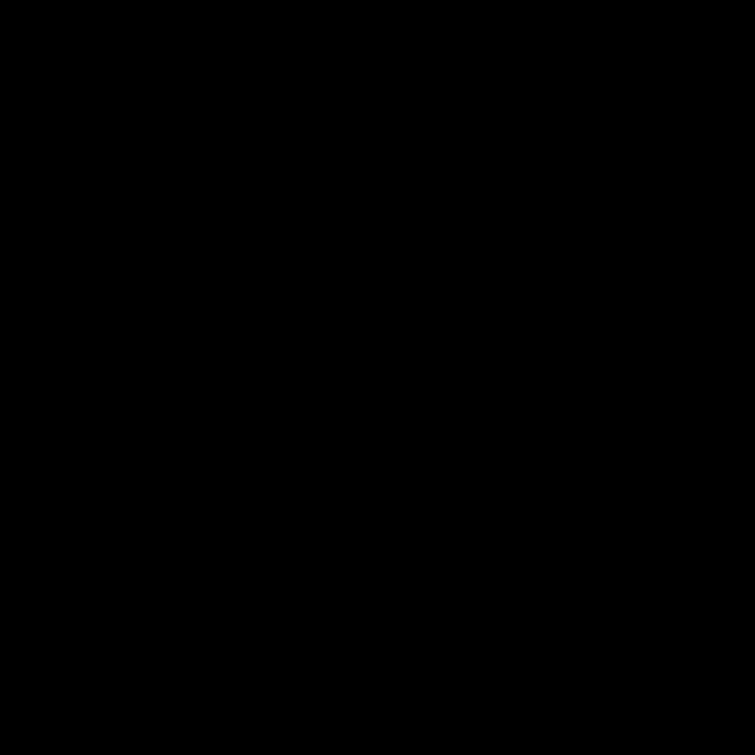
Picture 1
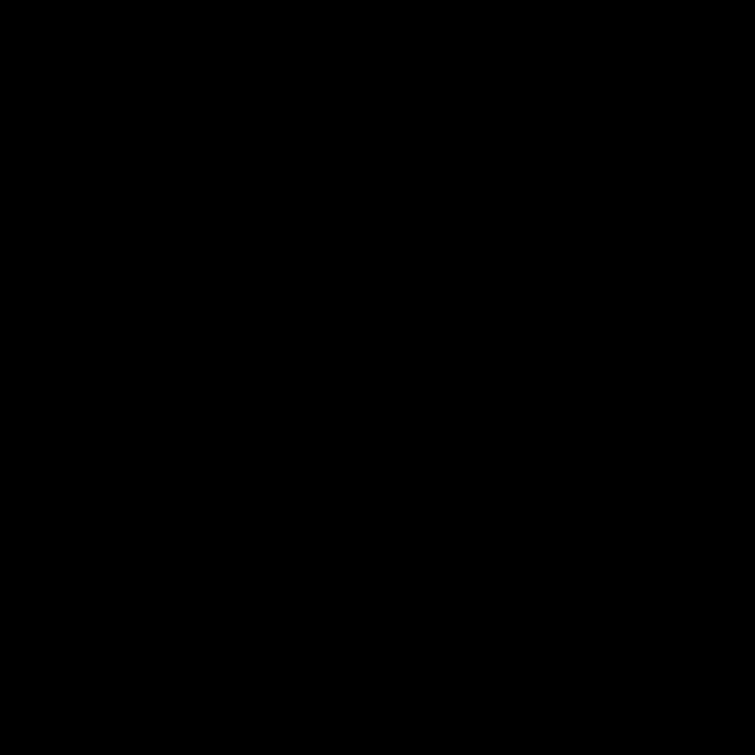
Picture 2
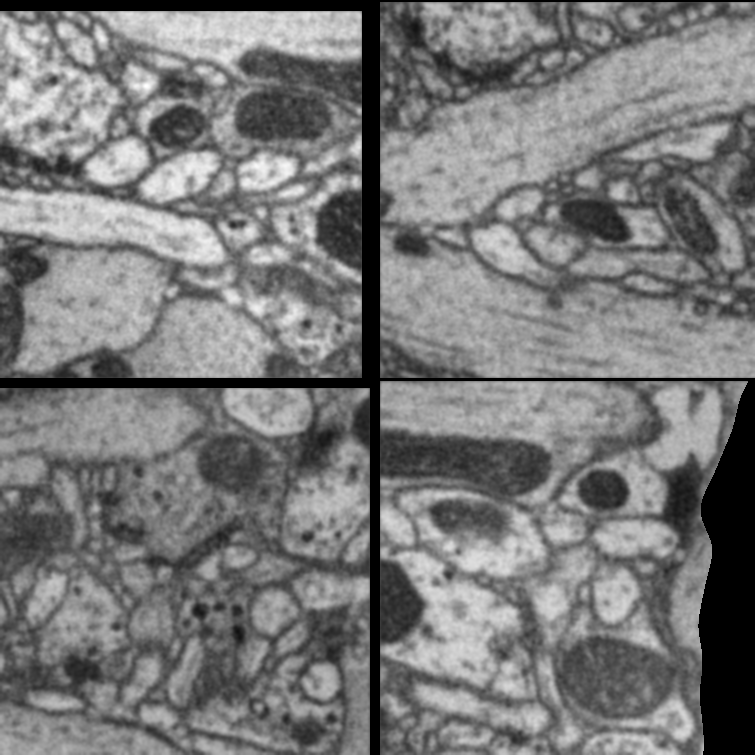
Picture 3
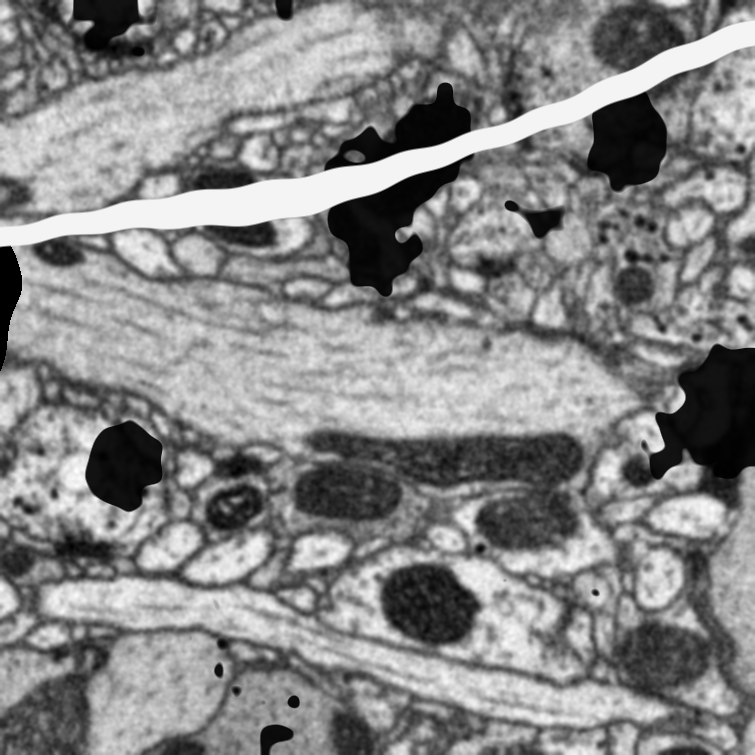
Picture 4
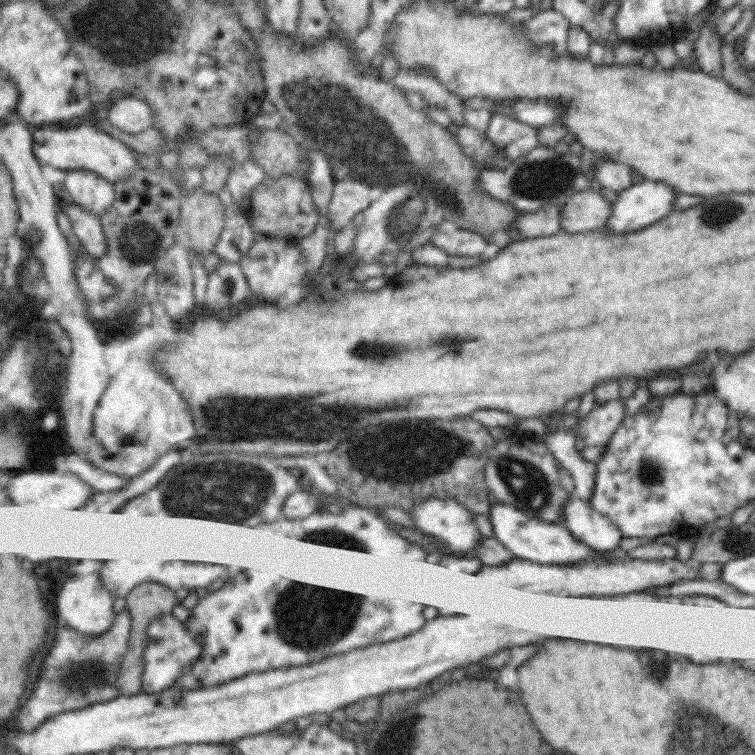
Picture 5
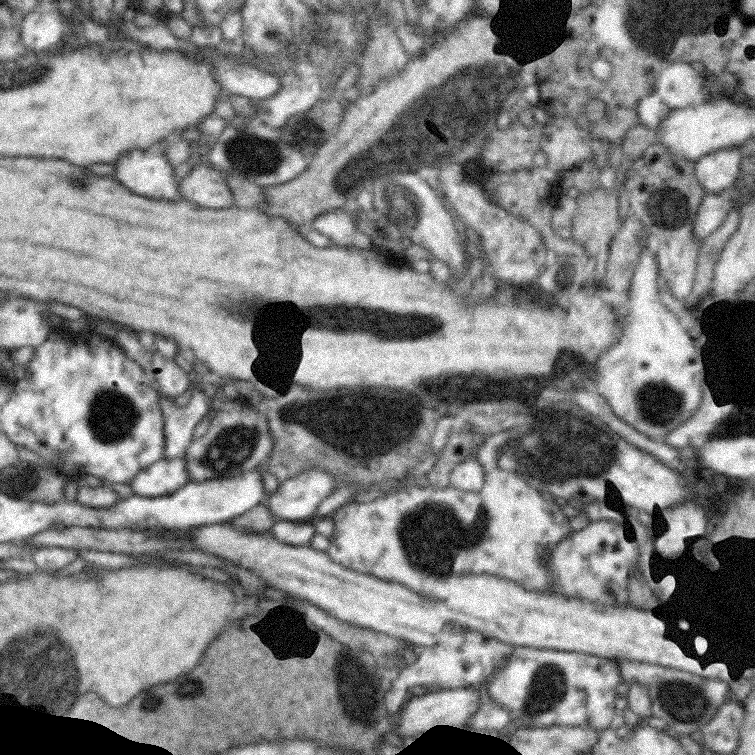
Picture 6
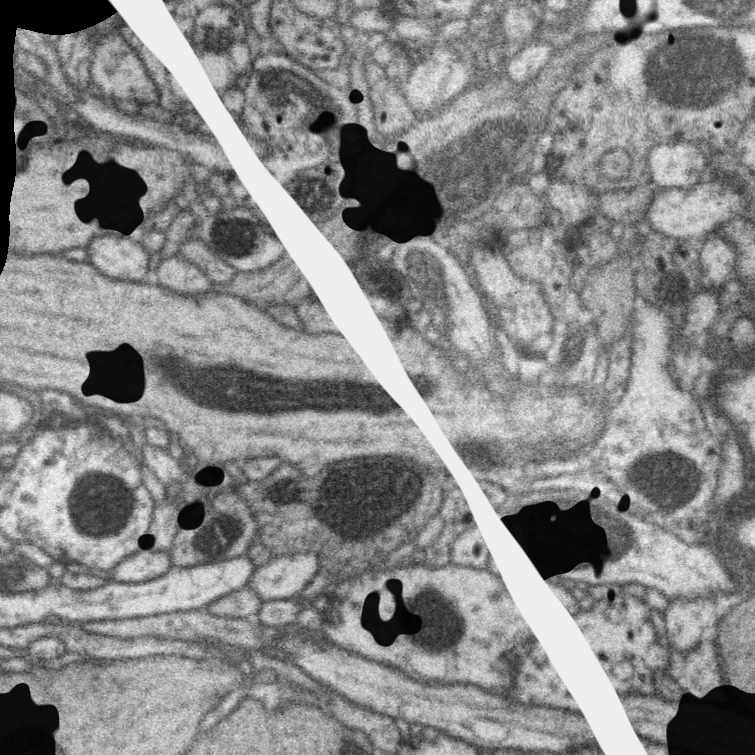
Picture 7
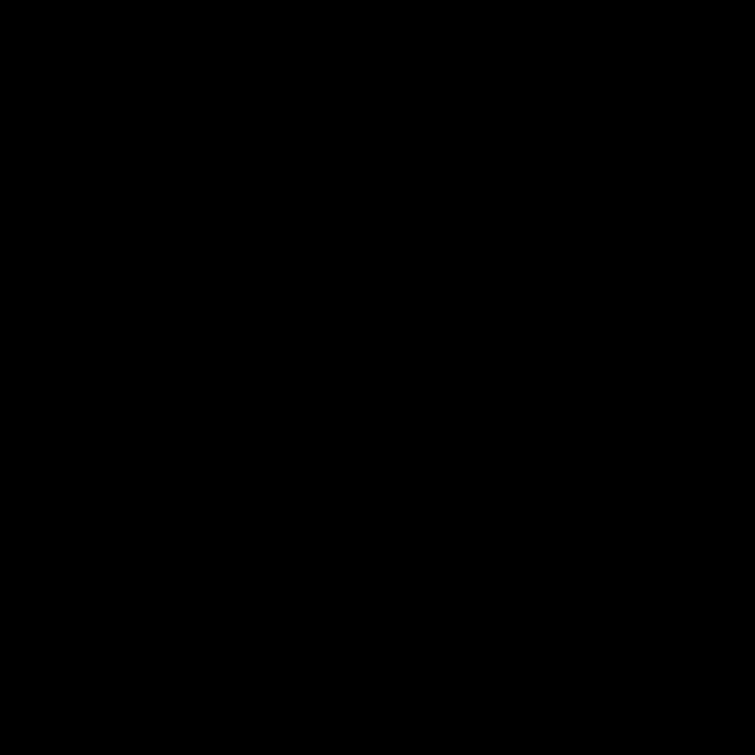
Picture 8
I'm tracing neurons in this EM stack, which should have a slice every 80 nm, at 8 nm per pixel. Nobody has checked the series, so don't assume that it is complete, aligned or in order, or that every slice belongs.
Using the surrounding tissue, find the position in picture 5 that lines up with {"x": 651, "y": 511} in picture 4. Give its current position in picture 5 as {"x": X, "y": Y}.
{"x": 97, "y": 485}

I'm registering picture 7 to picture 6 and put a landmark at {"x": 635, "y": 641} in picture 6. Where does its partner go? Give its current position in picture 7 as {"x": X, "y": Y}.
{"x": 650, "y": 722}

